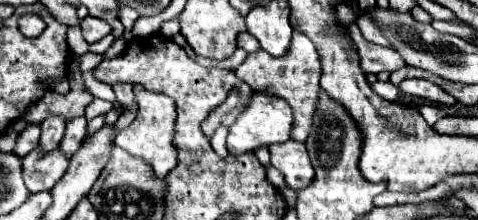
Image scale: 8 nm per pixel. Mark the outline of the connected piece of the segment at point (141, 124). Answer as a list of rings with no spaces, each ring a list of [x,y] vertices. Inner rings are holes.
[[[133,86],[133,92],[139,102],[137,116],[125,130],[117,134],[115,144],[133,156],[141,156],[147,164],[151,164],[157,178],[165,178],[165,174],[177,166],[177,148],[173,144],[177,106],[167,94],[153,94],[149,90],[141,90],[141,86]]]

